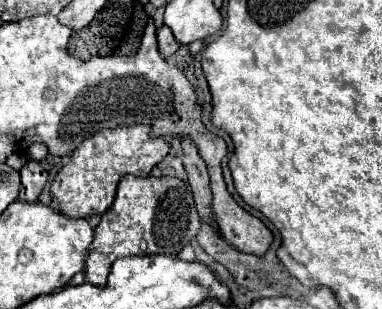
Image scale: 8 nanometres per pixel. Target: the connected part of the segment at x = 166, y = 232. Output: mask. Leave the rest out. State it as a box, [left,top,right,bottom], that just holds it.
[86,176,202,286]

